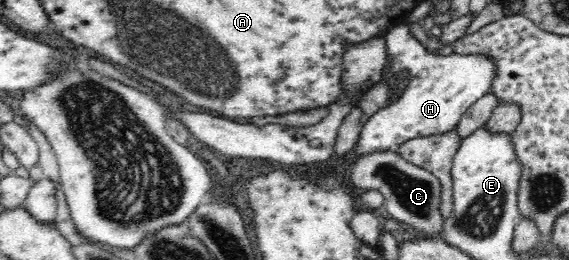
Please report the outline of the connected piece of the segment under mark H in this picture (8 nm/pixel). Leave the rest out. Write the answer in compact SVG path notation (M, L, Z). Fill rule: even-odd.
M391 26L384 35L386 40L389 70L394 73L408 71L411 78L404 86L396 101L380 108L361 127L354 155L374 151L398 151L398 147L409 139L420 136L437 136L456 130L469 107L490 91L494 62L484 56L434 56L427 52L427 40L417 39L408 30L408 26Z

